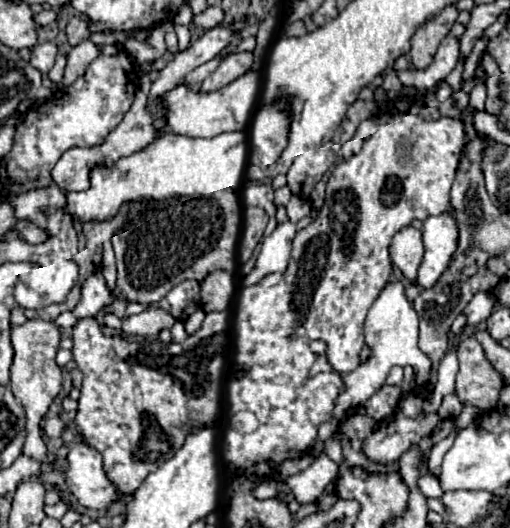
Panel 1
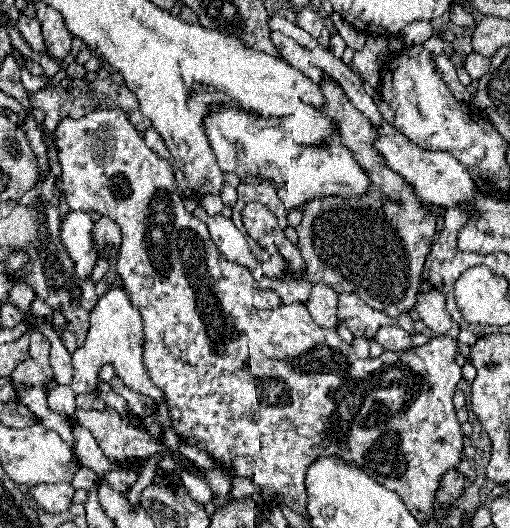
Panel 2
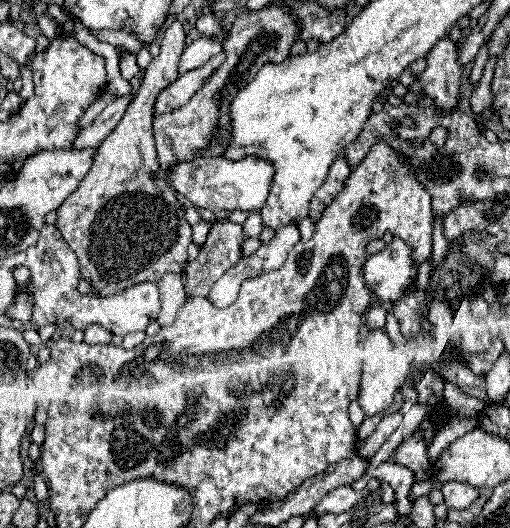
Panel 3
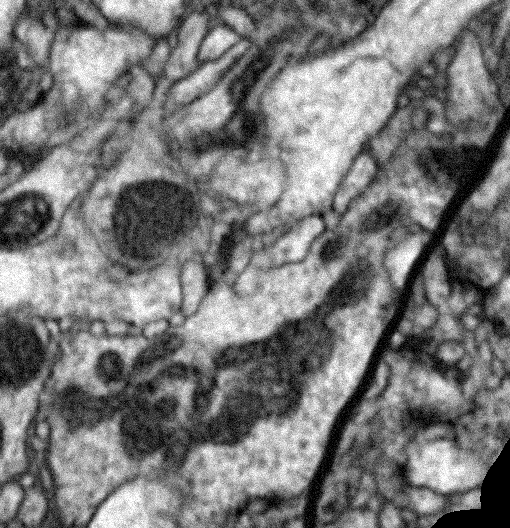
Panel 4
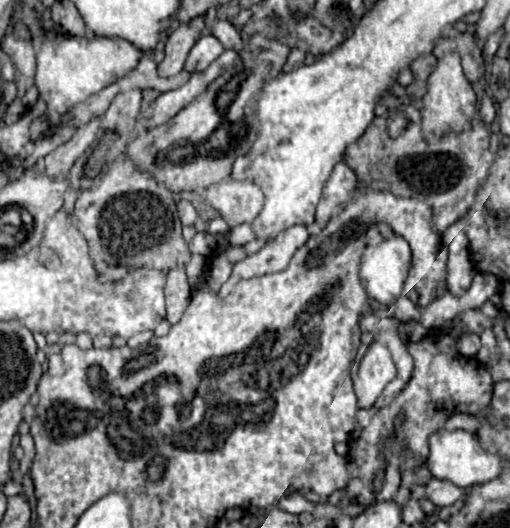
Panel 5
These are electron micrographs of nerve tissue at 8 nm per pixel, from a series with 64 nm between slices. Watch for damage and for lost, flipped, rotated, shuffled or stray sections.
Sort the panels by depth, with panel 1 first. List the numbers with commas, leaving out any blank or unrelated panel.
1, 2, 3, 4, 5

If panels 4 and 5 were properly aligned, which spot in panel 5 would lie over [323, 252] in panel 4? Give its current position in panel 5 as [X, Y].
[305, 262]

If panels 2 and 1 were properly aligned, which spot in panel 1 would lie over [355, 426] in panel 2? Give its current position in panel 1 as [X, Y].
[187, 410]

